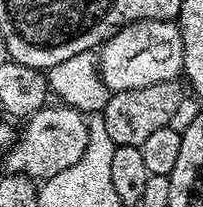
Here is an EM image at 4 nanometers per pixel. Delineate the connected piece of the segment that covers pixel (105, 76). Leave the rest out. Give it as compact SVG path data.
M132 21L98 49L99 76L112 93L175 81L184 71L184 44L179 24L170 21Z

